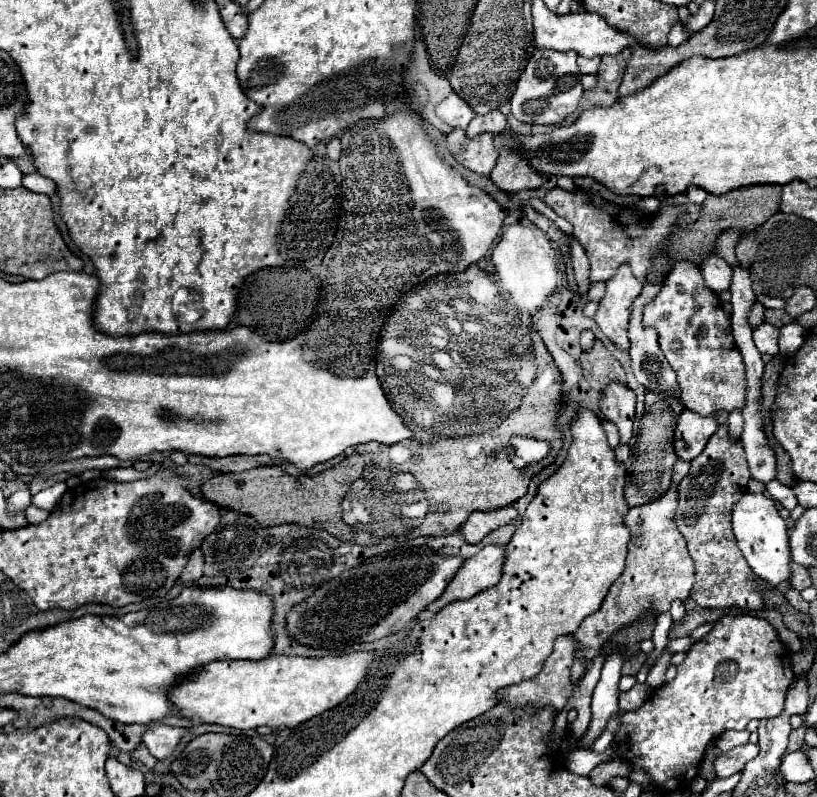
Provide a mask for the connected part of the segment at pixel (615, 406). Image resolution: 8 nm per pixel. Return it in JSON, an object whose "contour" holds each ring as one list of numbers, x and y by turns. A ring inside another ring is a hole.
{"contour":[[610,381,600,395,600,411,606,419,616,423,620,431,620,443,628,443,632,437,634,403,634,391,620,381]]}

